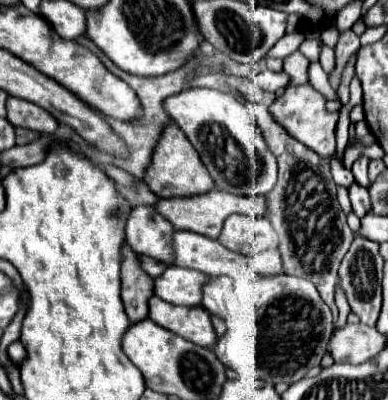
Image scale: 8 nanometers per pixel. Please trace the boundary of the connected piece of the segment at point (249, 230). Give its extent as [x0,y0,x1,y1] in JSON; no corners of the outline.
[218,214,278,256]

